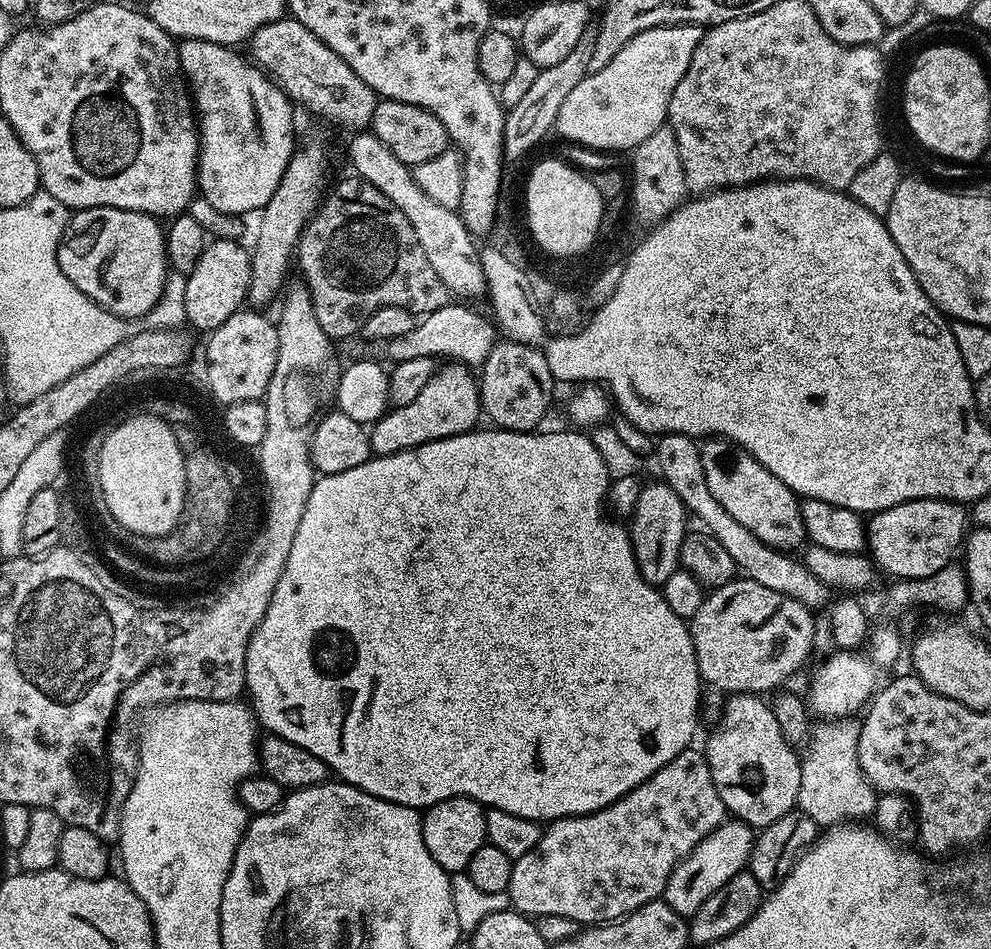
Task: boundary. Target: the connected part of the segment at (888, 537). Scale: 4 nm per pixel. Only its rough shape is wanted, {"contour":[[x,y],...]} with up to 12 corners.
{"contour":[[911,500],[871,513],[881,573],[921,580],[953,563],[965,505]]}

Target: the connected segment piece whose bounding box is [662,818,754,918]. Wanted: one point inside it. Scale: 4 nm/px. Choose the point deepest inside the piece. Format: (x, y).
(708, 868)

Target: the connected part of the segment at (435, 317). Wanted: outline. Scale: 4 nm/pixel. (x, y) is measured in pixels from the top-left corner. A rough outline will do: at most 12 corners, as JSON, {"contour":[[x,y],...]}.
{"contour":[[462,302],[385,341],[389,361],[430,357],[478,368],[498,342]]}

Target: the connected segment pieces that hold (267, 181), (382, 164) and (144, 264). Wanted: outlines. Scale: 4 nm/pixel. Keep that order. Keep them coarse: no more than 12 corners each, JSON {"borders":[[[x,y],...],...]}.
{"borders":[[[180,40],[198,192],[270,202],[294,151],[284,89],[235,47]],[[368,130],[348,156],[359,179],[414,226],[453,297],[485,295],[484,261],[459,211],[435,202]],[[71,213],[58,266],[123,320],[147,317],[170,271],[157,217]]]}

